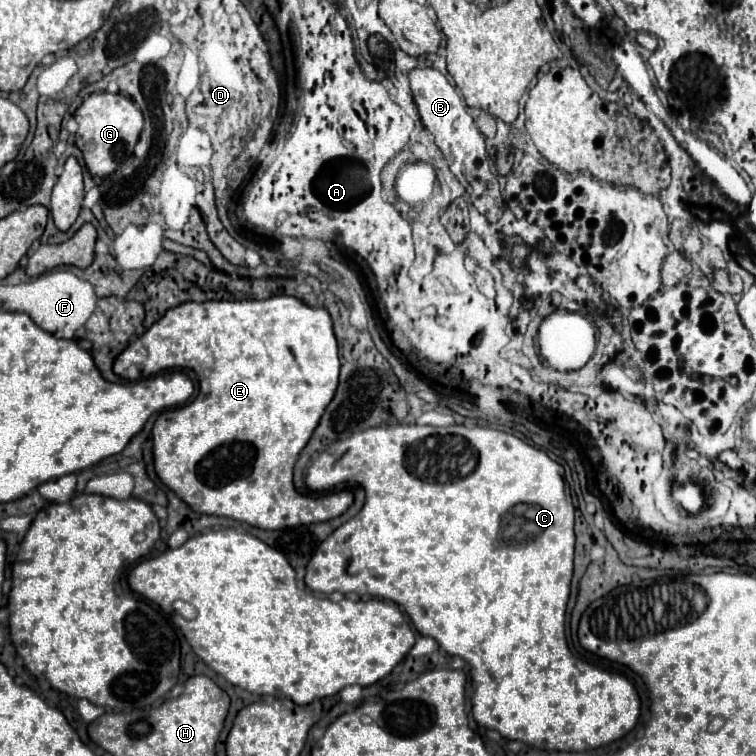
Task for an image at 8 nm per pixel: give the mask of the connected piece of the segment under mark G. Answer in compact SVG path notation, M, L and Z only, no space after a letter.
M96 92L86 98L76 110L74 118L78 122L76 146L82 150L86 168L94 176L108 176L118 170L120 164L124 164L134 154L134 146L144 126L142 112L134 106L134 102L122 94L110 92Z

